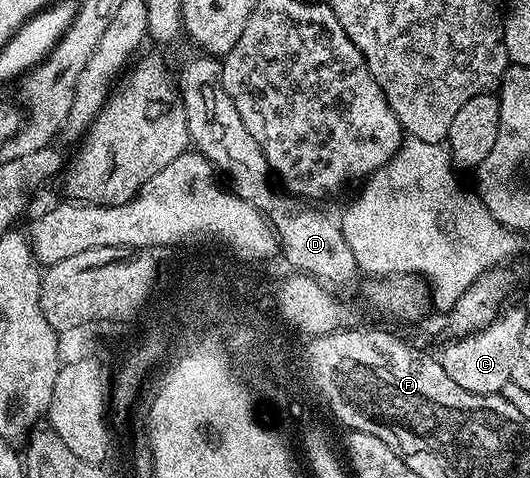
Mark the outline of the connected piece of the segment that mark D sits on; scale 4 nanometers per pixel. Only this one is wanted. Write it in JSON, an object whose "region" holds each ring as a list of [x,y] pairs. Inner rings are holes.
{"region":[[[207,53],[195,54],[181,65],[180,75],[178,71],[180,100],[186,109],[191,146],[205,155],[217,172],[224,174],[225,171],[229,179],[227,182],[236,194],[264,214],[276,232],[282,255],[284,251],[292,266],[289,268],[313,275],[321,283],[336,289],[350,286],[358,276],[358,268],[339,222],[331,219],[326,212],[319,211],[316,208],[319,206],[309,205],[303,198],[272,188],[272,166],[266,161],[262,149],[258,149],[258,141],[250,137],[238,109],[234,109],[234,101],[230,101],[230,93],[226,93],[222,85],[221,60]]]}

